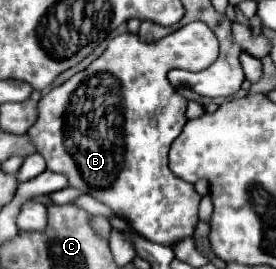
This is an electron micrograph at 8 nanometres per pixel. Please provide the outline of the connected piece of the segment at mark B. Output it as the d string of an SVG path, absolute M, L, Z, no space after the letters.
M203 22L181 26L155 44L141 42L137 34L119 34L109 42L105 52L93 60L93 64L73 74L67 82L55 86L39 100L37 120L27 130L27 136L33 140L37 152L45 158L47 170L65 174L69 178L69 186L109 206L115 216L127 220L127 224L143 238L173 248L177 242L193 234L201 196L191 182L177 178L167 166L169 146L181 134L187 122L187 98L183 98L171 86L167 72L171 68L198 72L207 68L217 56L217 38Z

